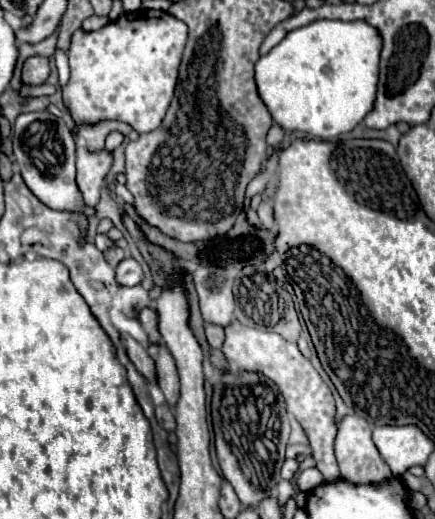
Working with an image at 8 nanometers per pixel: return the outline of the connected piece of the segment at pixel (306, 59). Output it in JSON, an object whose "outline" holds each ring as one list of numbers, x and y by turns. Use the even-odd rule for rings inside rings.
{"outline":[[320,19,290,31,268,55,256,63,256,85,274,123,282,129,304,131,312,138,334,141,336,135,352,131,370,111,376,101,380,69,380,33,366,21,330,21]]}

